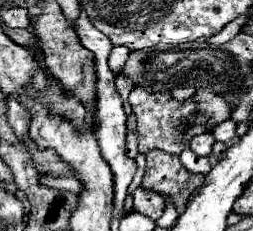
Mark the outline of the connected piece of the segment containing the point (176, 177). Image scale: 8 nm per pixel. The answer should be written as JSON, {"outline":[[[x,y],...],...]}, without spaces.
{"outline":[[[155,149],[147,153],[147,171],[143,175],[141,187],[163,197],[171,197],[171,201],[175,201],[177,213],[183,213],[189,195],[203,183],[203,179],[205,175],[187,171],[177,155]]]}

